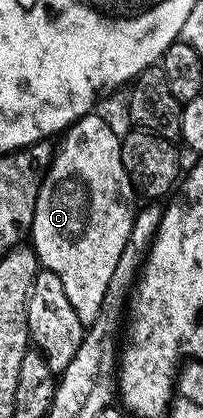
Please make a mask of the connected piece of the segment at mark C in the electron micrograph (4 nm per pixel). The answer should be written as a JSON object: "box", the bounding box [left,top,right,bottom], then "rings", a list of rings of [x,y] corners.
{"box":[28,112,136,324],"rings":[[[98,112],[76,119],[61,135],[60,141],[62,143],[53,151],[50,167],[42,176],[28,238],[41,269],[51,270],[60,276],[60,284],[64,284],[64,293],[68,295],[68,304],[76,308],[76,316],[80,316],[83,324],[89,324],[100,316],[104,292],[108,292],[108,280],[112,280],[120,252],[124,252],[128,244],[136,213],[135,207],[130,207],[130,197],[135,197],[136,191],[130,185],[128,172],[124,172],[119,131],[114,131]]]}

